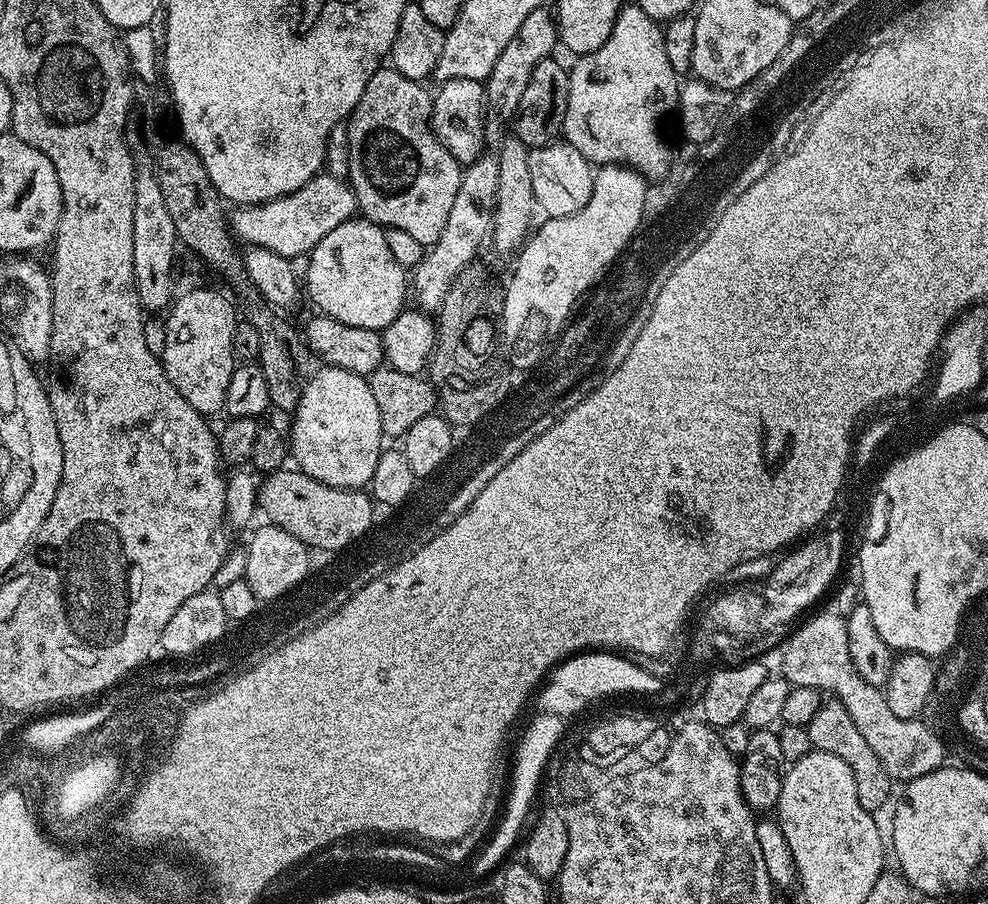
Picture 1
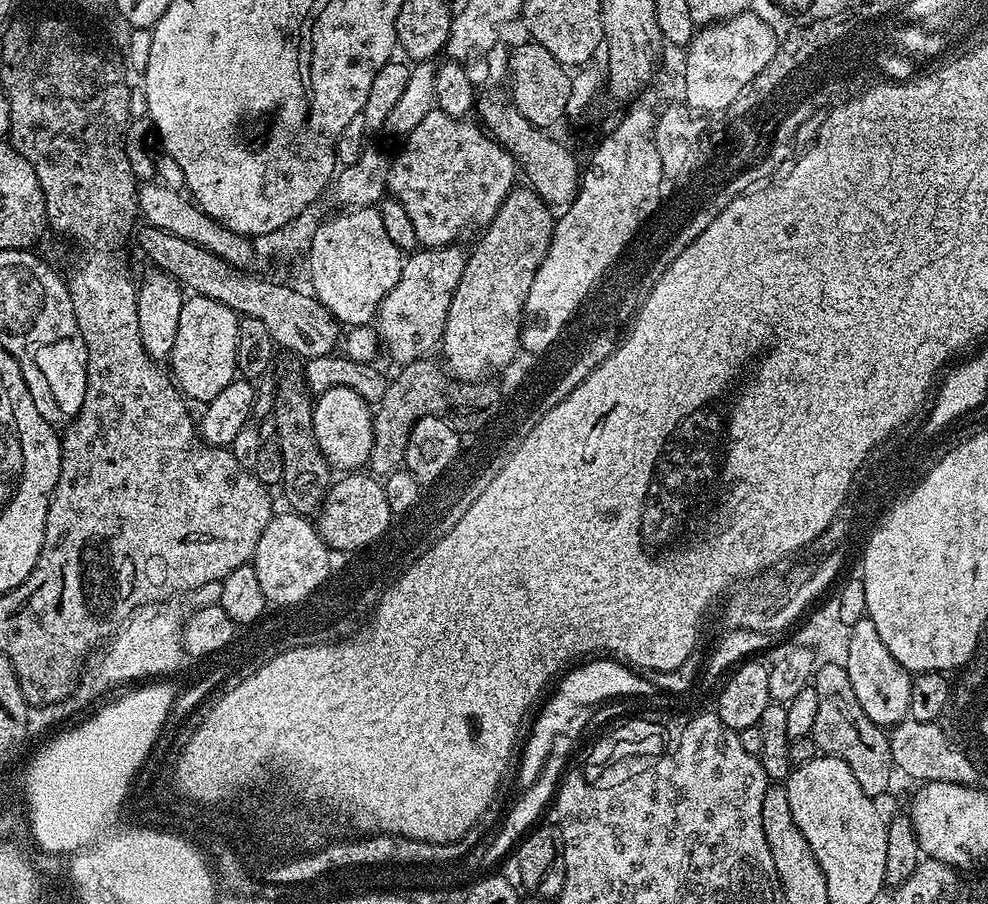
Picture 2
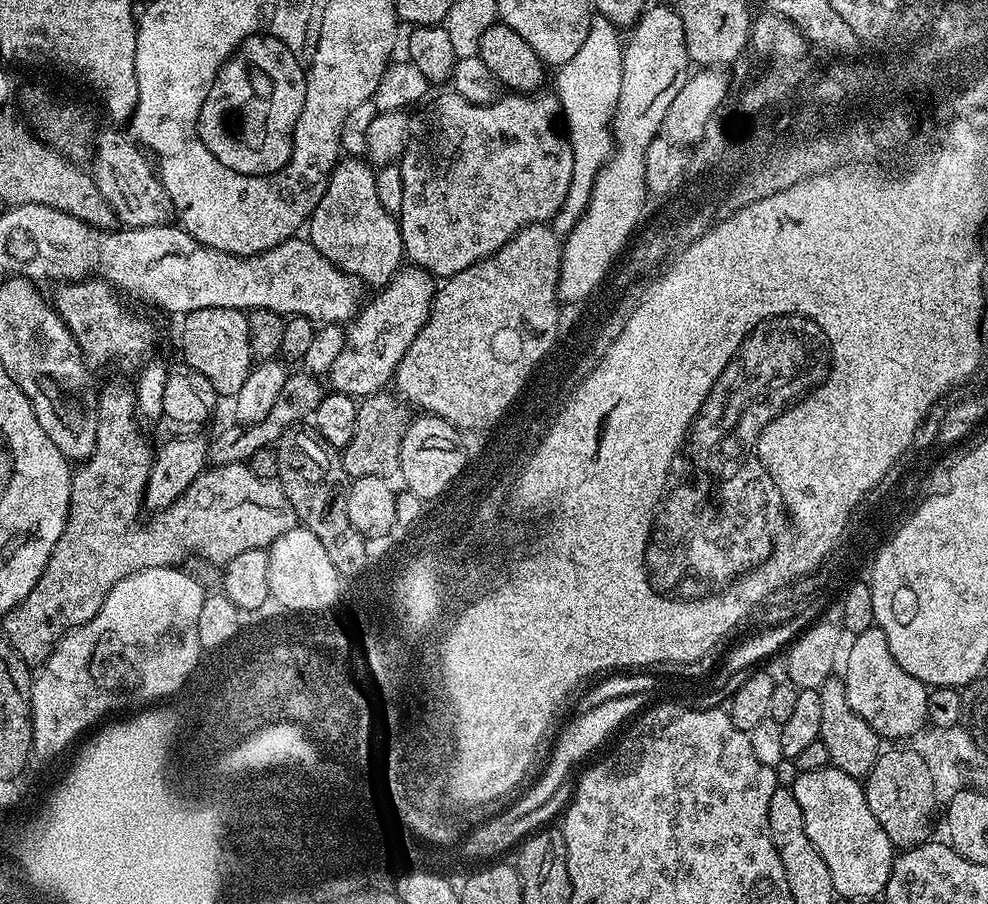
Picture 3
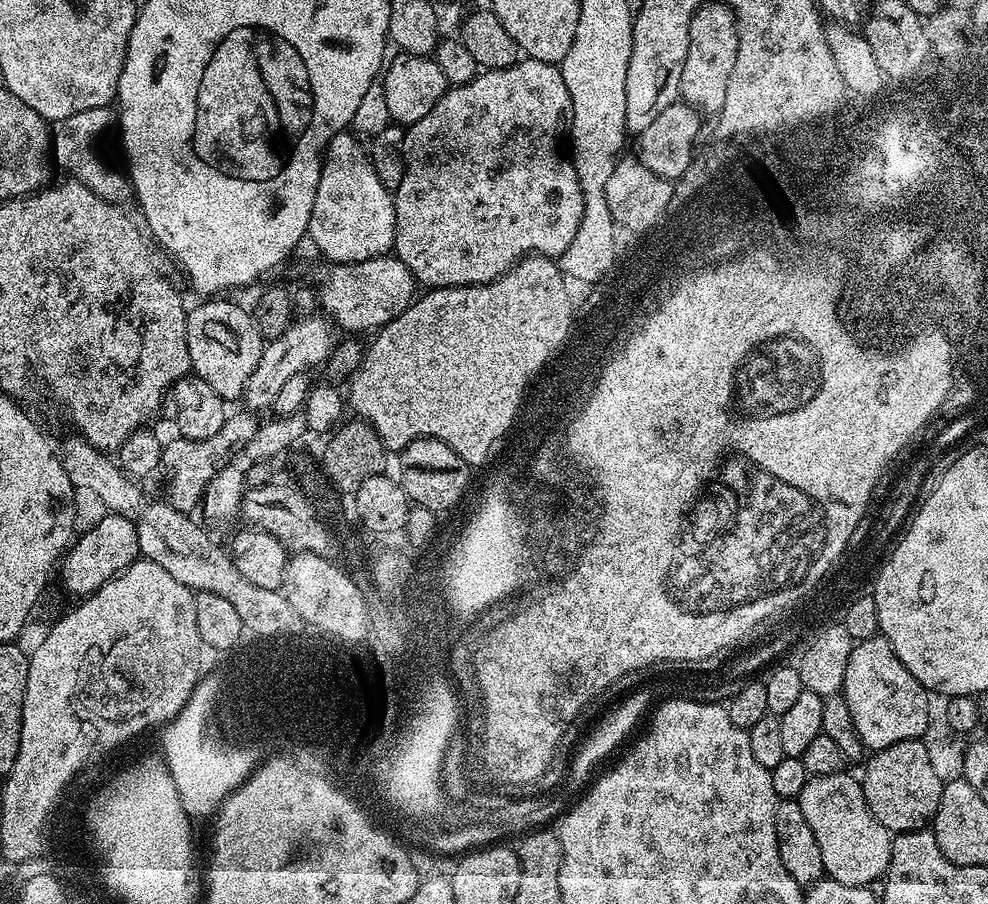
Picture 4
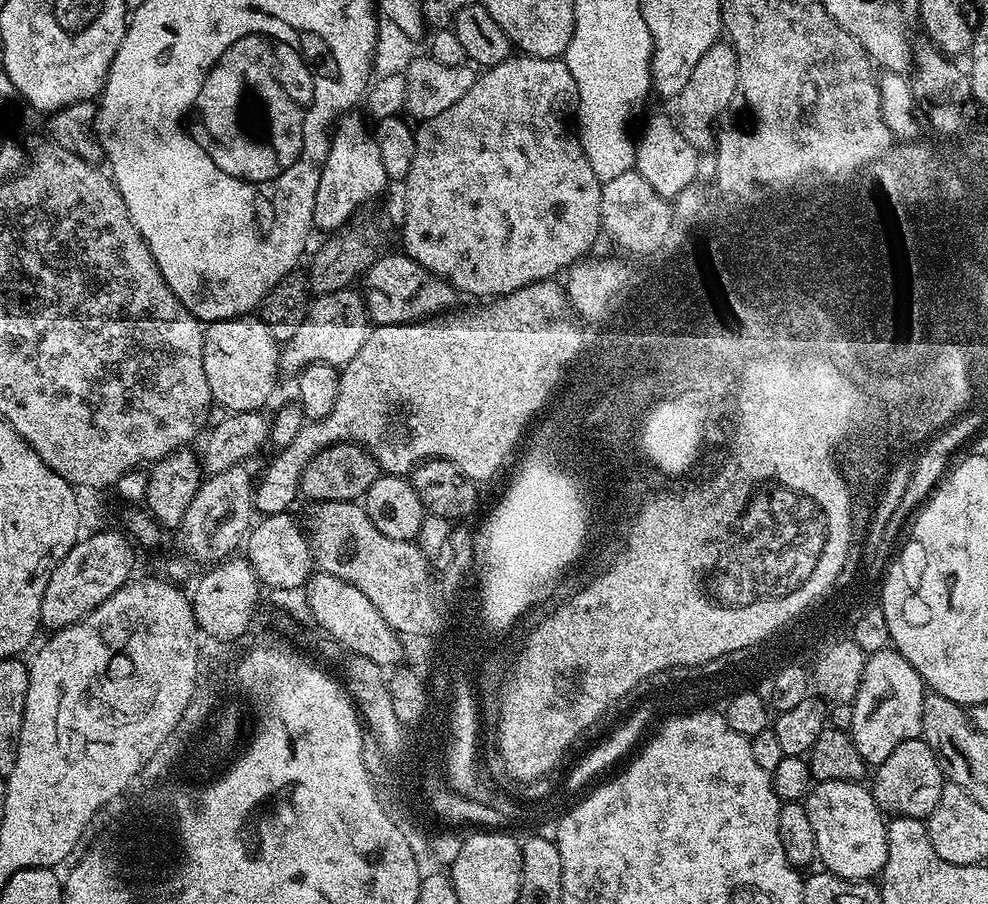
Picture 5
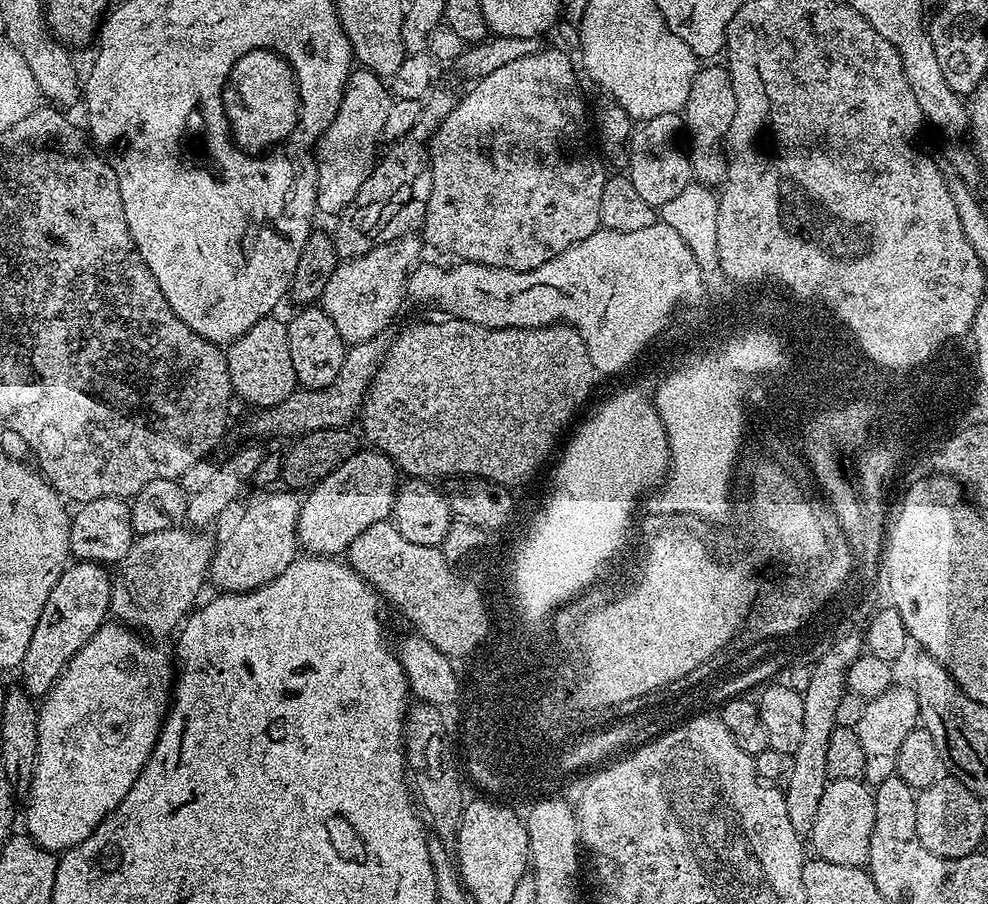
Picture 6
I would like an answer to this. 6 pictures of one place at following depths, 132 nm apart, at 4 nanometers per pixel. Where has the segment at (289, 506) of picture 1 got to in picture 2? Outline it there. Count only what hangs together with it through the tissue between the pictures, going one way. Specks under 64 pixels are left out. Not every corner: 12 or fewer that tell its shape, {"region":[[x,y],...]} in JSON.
{"region":[[344,474],[315,517],[340,554],[389,531],[394,514],[375,475]]}

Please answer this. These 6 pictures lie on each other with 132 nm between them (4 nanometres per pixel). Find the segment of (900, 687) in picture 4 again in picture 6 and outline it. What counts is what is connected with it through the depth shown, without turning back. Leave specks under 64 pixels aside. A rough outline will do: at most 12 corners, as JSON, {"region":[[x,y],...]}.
{"region":[[911,687],[868,700],[855,728],[863,783],[896,775],[898,750],[919,724]]}

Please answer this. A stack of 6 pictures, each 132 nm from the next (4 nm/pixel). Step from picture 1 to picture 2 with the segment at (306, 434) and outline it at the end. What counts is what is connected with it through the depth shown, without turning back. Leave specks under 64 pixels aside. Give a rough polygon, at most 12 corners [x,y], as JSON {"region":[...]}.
{"region":[[354,390],[315,397],[314,438],[333,469],[367,465],[373,409]]}

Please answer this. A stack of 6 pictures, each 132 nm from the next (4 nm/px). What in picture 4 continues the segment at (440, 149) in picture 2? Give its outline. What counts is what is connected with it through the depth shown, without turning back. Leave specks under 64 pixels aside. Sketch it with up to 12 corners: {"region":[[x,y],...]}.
{"region":[[531,58],[456,89],[404,164],[394,255],[429,289],[574,242],[570,90]]}

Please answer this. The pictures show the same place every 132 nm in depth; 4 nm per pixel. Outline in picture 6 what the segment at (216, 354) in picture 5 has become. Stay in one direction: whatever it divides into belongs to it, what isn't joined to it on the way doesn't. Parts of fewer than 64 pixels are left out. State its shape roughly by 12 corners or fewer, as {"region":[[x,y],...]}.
{"region":[[270,315],[226,348],[233,393],[256,410],[298,388],[288,325]]}

